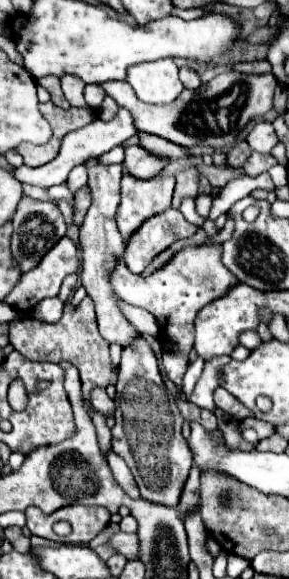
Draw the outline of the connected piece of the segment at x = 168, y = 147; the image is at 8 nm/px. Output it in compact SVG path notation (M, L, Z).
M139 133L141 137L141 147L145 147L147 151L155 153L155 155L161 155L161 157L167 157L169 161L175 161L175 159L181 159L181 157L187 157L189 151L181 145L175 145L167 139L161 139L157 135L149 135L149 133Z

